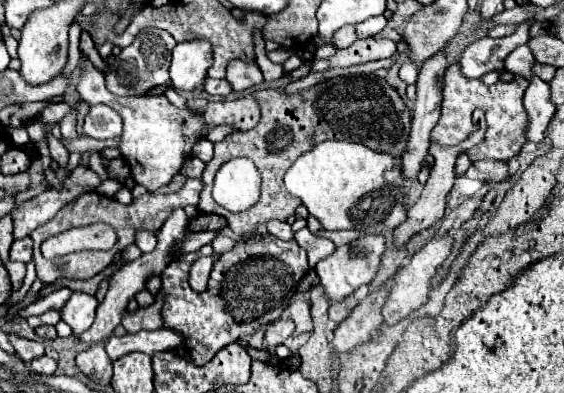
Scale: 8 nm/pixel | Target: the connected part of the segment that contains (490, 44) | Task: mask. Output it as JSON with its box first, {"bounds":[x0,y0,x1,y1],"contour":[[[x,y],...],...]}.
{"bounds":[460,21,532,77],"contour":[[[526,21],[516,29],[516,33],[512,33],[508,37],[500,37],[500,39],[484,37],[484,39],[468,45],[460,57],[462,73],[466,77],[482,77],[484,73],[490,73],[490,71],[502,71],[504,59],[508,57],[508,53],[514,47],[524,45],[528,41],[530,25],[532,25],[532,21]]]}

